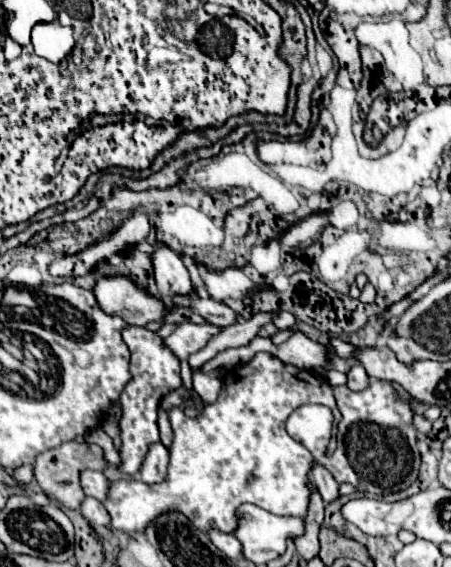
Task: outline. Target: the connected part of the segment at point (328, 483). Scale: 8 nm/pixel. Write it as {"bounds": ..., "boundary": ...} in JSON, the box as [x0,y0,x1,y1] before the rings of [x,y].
{"bounds":[310,462,338,502],"boundary":[[[314,462],[312,472],[310,472],[310,478],[314,480],[316,488],[320,490],[322,498],[324,498],[326,502],[332,502],[332,500],[338,496],[338,482],[334,480],[334,476],[332,476],[320,462]]]}

